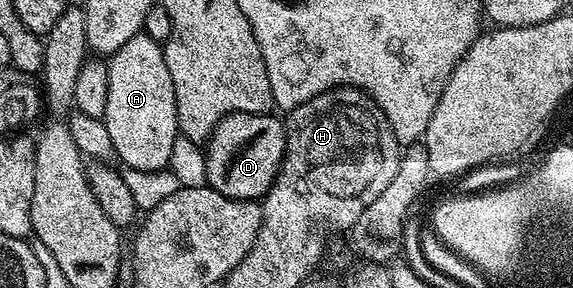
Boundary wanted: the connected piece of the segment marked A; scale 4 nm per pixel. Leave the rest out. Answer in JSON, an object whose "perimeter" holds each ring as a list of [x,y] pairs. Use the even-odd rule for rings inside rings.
{"perimeter":[[[146,35],[135,36],[112,53],[107,66],[108,89],[102,119],[110,132],[115,155],[124,168],[165,171],[169,167],[178,129],[174,82],[170,82],[170,70],[166,70],[162,45]]]}

